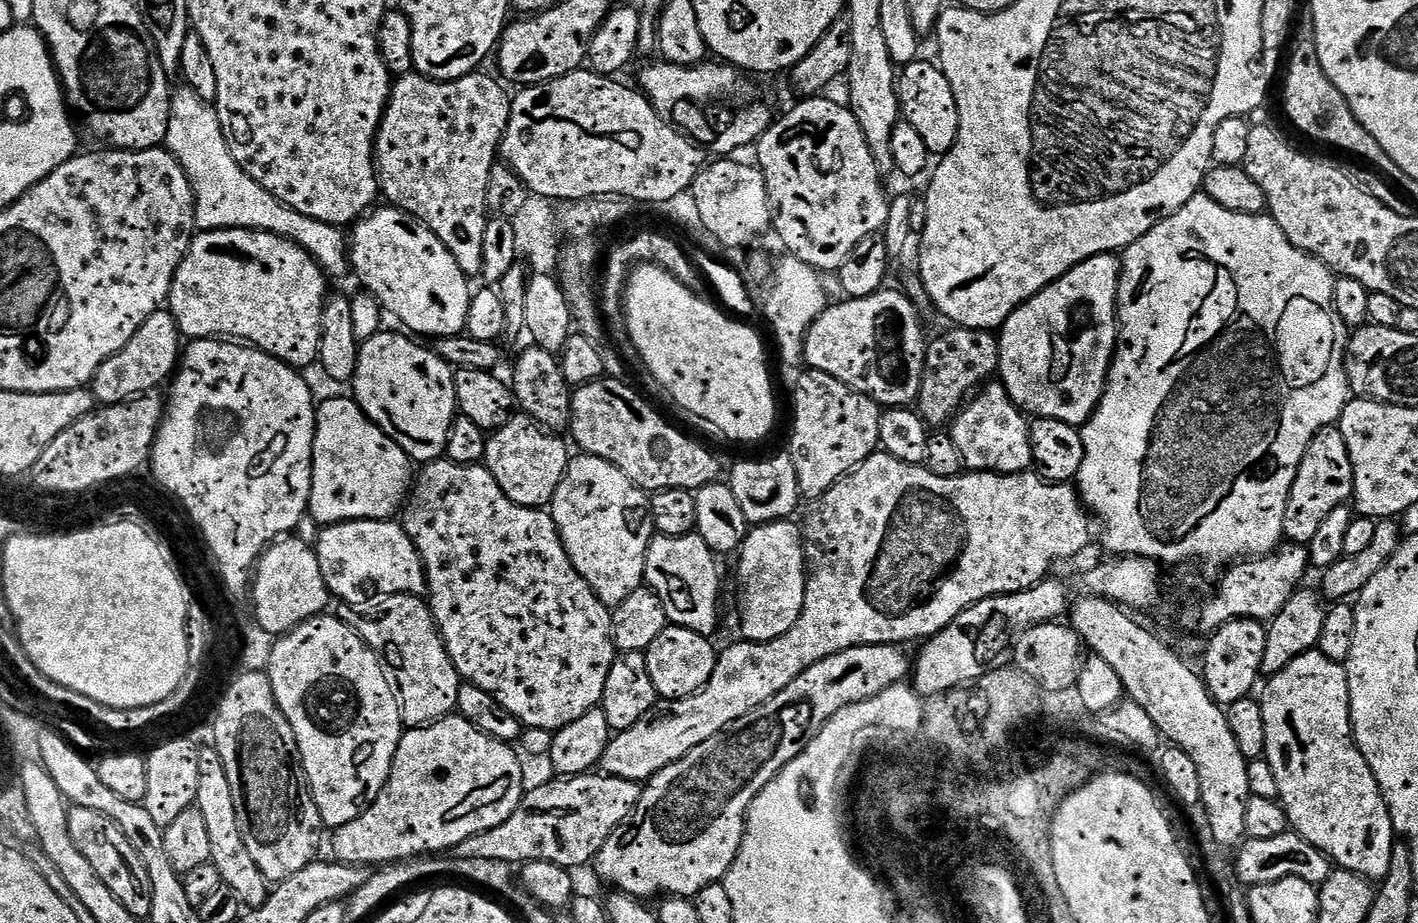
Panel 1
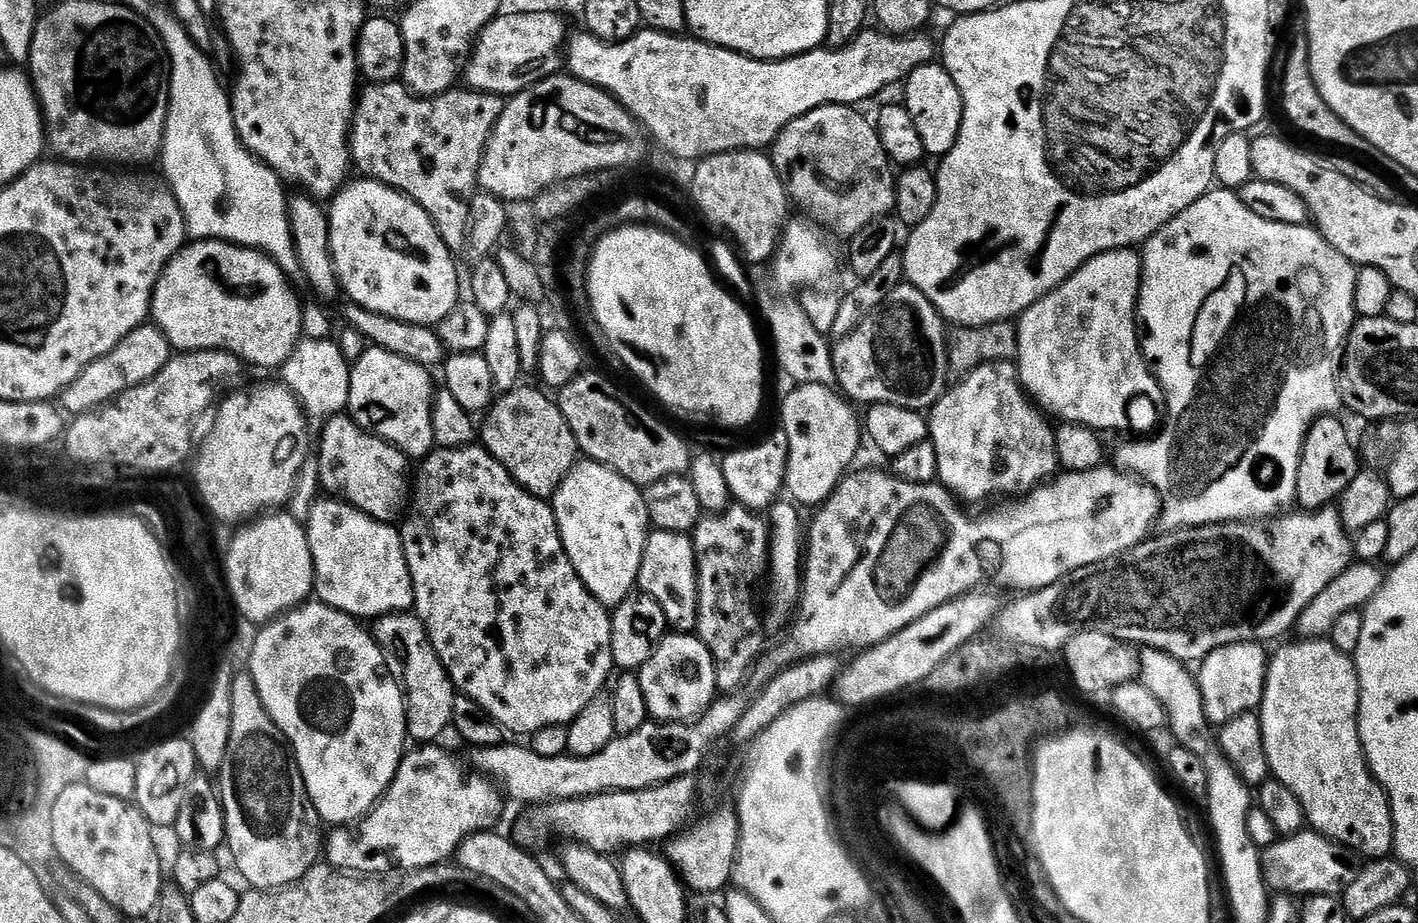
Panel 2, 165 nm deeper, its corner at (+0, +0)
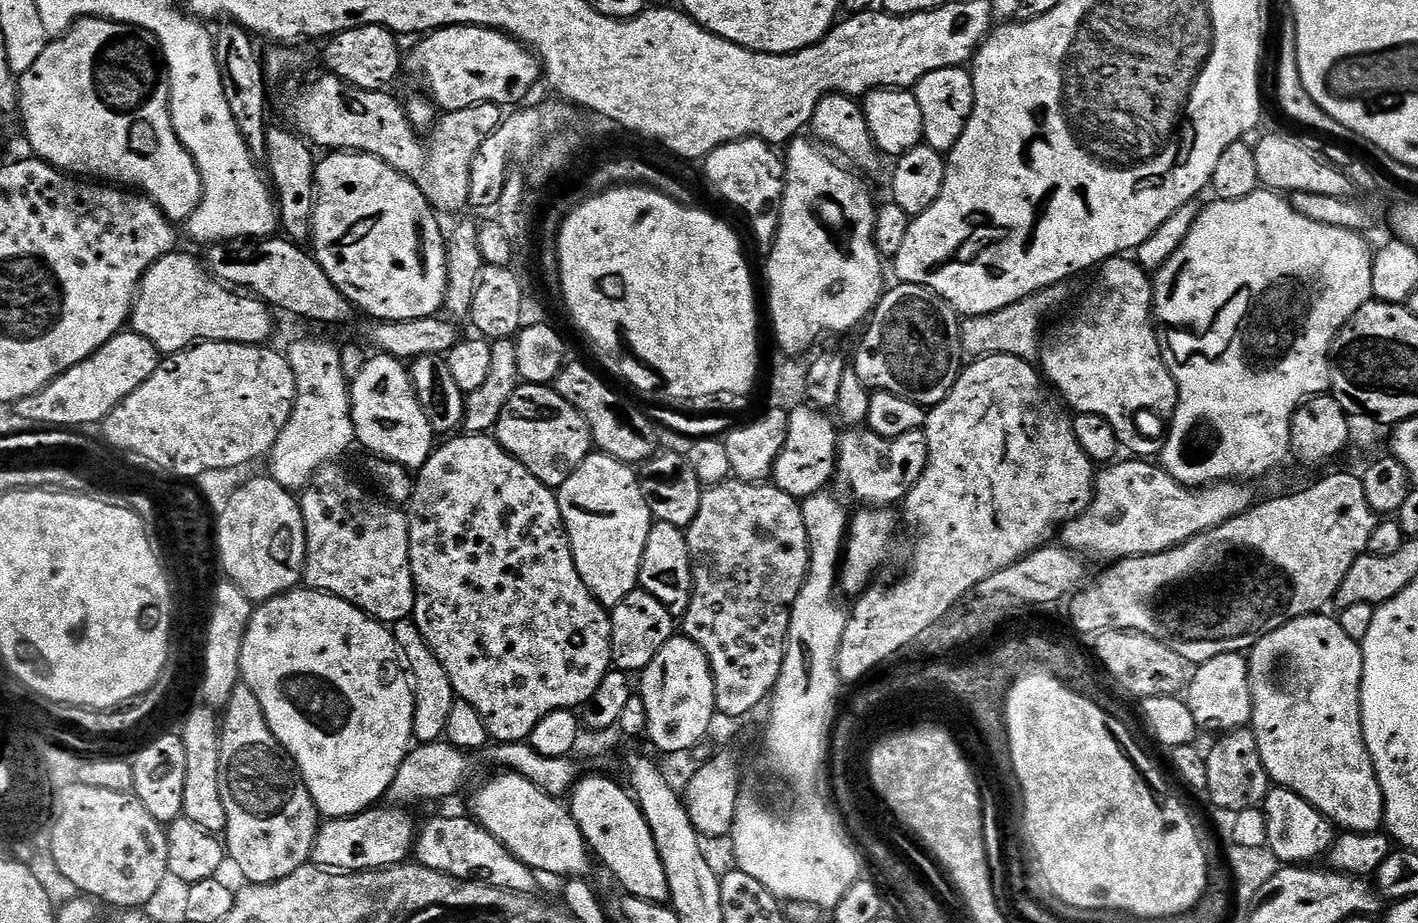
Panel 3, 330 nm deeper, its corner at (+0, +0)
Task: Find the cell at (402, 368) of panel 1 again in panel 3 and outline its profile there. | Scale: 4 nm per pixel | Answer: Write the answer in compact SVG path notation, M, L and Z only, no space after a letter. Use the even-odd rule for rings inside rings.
M392 356L373 357L373 360L372 357L365 359L362 374L350 384L352 421L359 447L369 448L373 457L418 470L434 451L434 433L416 397L409 369Z

